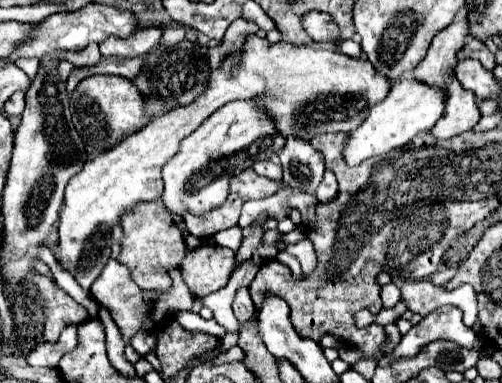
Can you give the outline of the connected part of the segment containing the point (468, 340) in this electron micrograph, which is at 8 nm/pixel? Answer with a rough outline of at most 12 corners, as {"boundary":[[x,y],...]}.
{"boundary":[[441,306],[421,318],[393,354],[415,356],[433,340],[453,340],[465,348],[481,348],[483,338],[467,328],[461,310]]}

